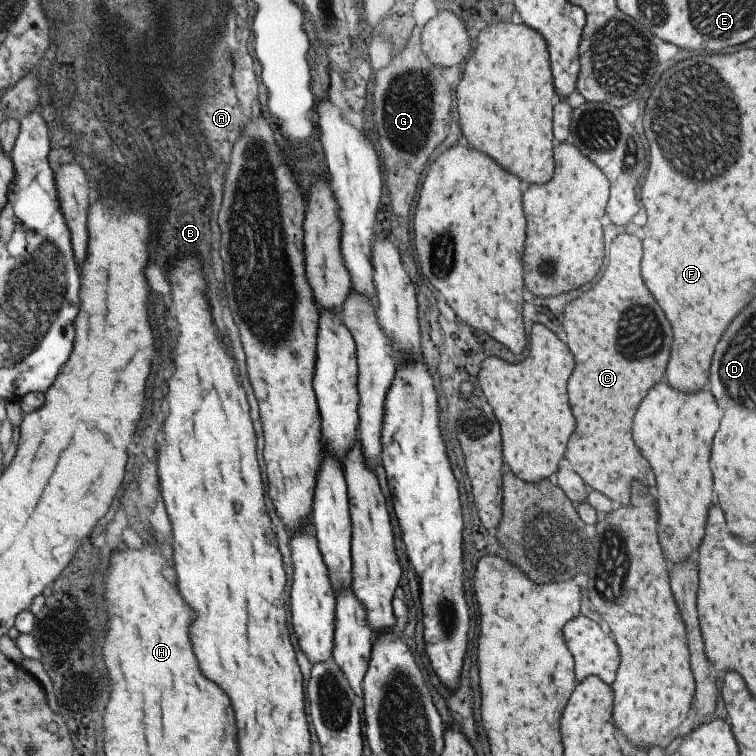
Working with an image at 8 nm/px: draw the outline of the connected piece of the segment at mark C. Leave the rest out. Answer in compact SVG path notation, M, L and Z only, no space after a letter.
M619 234L613 238L611 248L607 252L607 264L601 278L595 285L579 298L565 305L561 316L565 343L574 358L574 367L567 380L567 398L575 418L575 432L571 432L564 456L573 472L583 480L589 490L597 490L618 506L626 507L630 501L631 483L641 480L647 486L653 486L653 474L645 458L635 448L629 422L645 392L651 384L659 382L665 370L665 362L669 358L671 344L671 328L665 320L663 312L647 292L641 276L639 276L639 258L641 258L641 242L637 236Z

